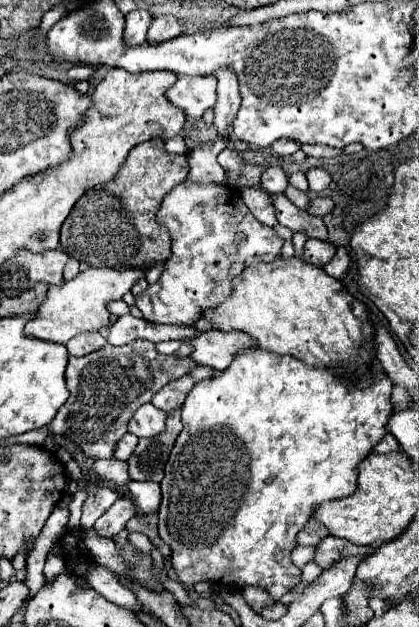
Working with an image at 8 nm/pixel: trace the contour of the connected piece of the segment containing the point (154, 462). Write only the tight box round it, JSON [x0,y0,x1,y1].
[128,408,182,482]

